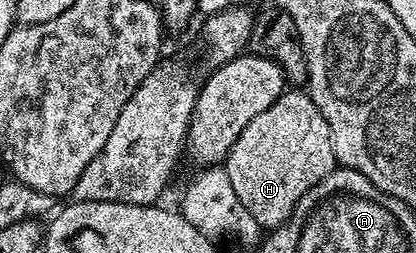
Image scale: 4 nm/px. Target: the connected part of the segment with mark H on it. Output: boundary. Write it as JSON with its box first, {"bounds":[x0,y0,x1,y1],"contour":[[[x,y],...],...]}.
{"bounds":[225,90,336,230],"contour":[[[303,90],[284,91],[269,110],[261,110],[241,130],[241,138],[233,142],[225,161],[234,193],[263,230],[284,224],[299,199],[336,166],[329,122],[325,122],[321,110],[317,110],[310,95]]]}

